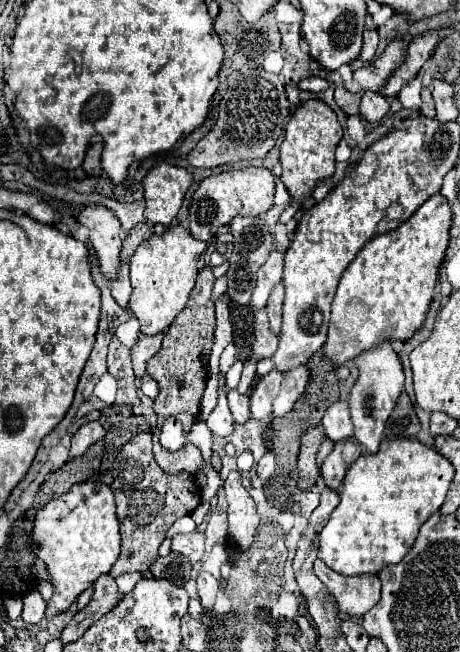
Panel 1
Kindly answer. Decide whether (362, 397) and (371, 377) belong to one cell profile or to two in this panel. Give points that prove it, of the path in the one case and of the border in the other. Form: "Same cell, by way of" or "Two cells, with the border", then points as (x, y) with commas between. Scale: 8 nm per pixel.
Same cell, by way of (365, 387)

